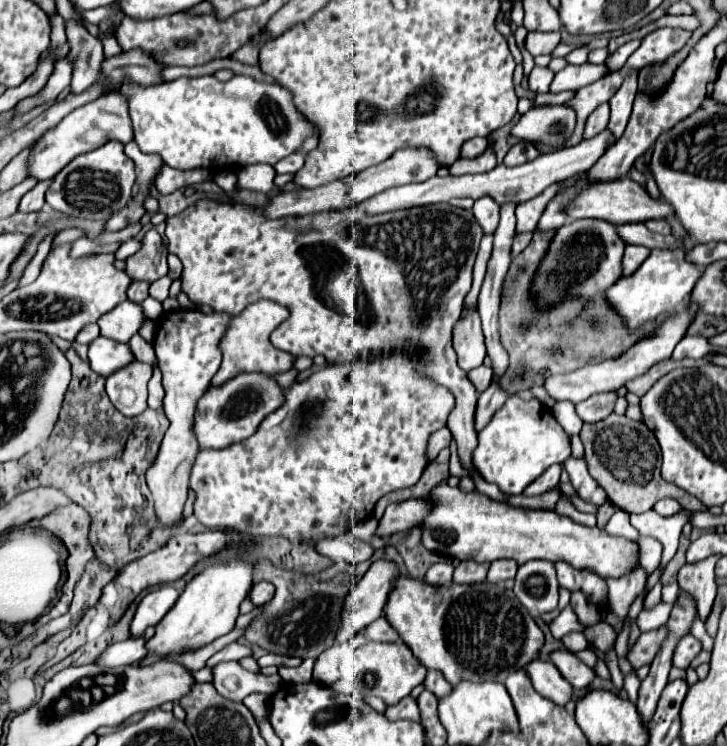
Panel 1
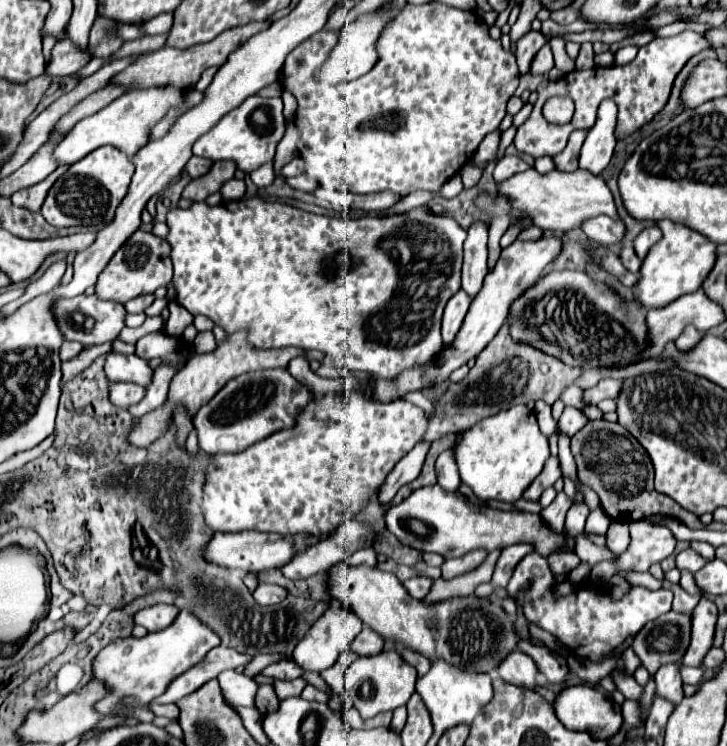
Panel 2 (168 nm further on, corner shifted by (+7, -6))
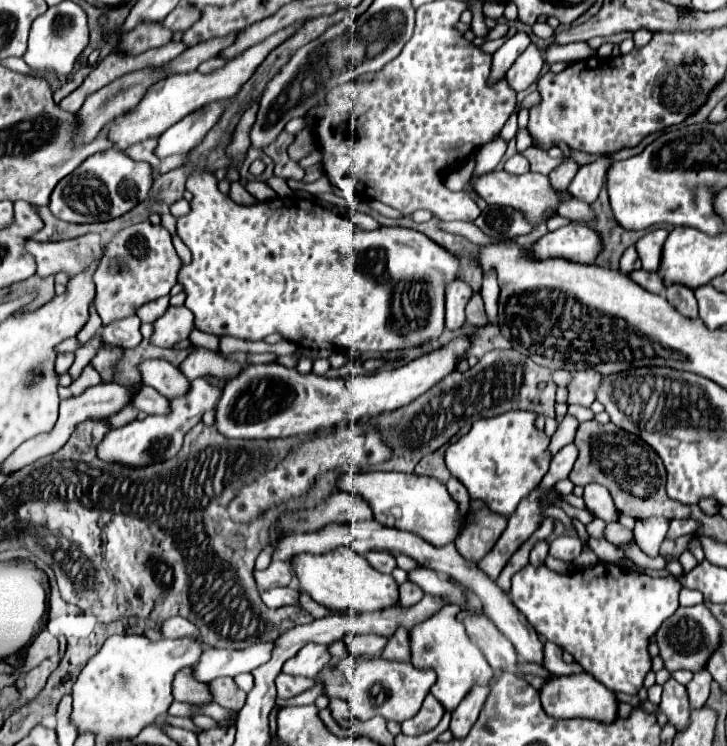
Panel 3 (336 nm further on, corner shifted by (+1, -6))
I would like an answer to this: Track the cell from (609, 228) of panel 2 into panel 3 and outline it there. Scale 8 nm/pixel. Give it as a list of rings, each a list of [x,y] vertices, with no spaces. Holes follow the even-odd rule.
[[[570,199],[570,201],[562,201],[562,205],[558,207],[558,215],[568,217],[570,221],[586,223],[594,213],[592,213],[592,207],[588,203],[578,201],[578,199]]]

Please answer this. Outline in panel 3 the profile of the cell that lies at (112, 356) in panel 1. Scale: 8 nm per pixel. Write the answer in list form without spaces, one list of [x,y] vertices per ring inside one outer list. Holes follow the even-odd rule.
[[[148,359],[140,365],[140,371],[142,381],[168,399],[180,397],[182,393],[186,393],[186,389],[190,389],[190,381],[184,377],[184,373],[168,361]]]

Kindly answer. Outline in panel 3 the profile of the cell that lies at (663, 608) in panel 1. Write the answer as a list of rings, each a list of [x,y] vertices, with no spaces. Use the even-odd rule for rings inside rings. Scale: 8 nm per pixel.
[[[596,563],[592,567],[560,575],[550,571],[546,565],[526,565],[512,577],[510,599],[528,619],[528,623],[538,631],[540,637],[568,651],[584,671],[592,673],[600,683],[604,683],[614,693],[636,695],[648,671],[652,671],[652,657],[648,653],[650,637],[654,637],[658,625],[666,617],[674,615],[678,609],[678,593],[682,585],[674,575],[650,577],[622,569],[614,563]]]

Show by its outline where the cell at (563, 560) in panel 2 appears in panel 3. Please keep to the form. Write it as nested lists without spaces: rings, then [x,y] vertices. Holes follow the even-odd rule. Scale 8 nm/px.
[[[562,535],[550,543],[550,555],[556,559],[562,559],[562,561],[568,561],[568,563],[574,561],[580,551],[582,551],[582,541],[576,535],[574,537]]]

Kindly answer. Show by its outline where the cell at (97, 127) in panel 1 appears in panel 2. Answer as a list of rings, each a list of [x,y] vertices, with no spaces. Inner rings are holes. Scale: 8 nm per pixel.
[[[152,87],[152,89],[130,91],[122,97],[118,97],[116,101],[112,101],[110,105],[106,105],[98,113],[80,119],[72,127],[72,131],[54,149],[54,161],[58,163],[58,167],[72,165],[102,145],[112,145],[132,157],[138,149],[142,149],[148,143],[148,129],[168,111],[168,107],[176,105],[182,99],[180,97],[182,93],[184,93],[184,89],[174,89],[174,87],[156,89],[156,87]]]

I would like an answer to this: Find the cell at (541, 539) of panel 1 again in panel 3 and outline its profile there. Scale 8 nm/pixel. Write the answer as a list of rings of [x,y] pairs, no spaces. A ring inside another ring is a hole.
[[[366,471],[366,473],[342,473],[336,487],[356,493],[374,511],[374,519],[386,527],[412,531],[432,545],[446,545],[454,541],[464,525],[464,517],[458,515],[458,503],[450,497],[444,483],[428,475],[398,473],[398,471]]]

